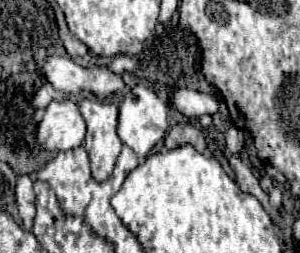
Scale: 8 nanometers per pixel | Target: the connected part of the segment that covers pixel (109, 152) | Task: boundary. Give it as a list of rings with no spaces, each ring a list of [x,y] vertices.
[[[82,100],[80,110],[88,126],[84,146],[92,162],[92,174],[96,180],[106,180],[122,150],[122,140],[118,138],[116,132],[118,104],[100,100]]]

